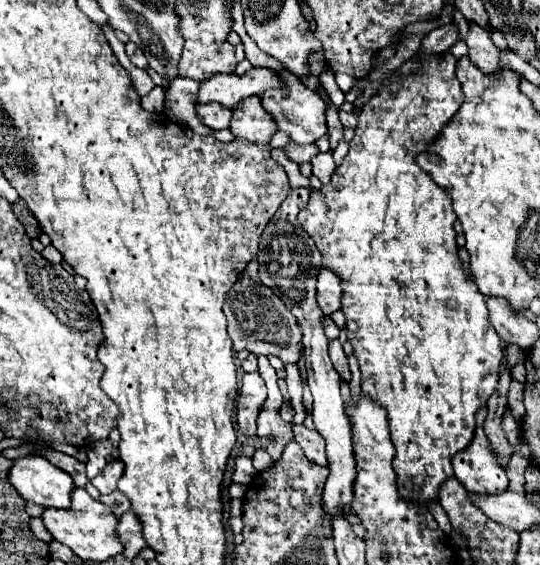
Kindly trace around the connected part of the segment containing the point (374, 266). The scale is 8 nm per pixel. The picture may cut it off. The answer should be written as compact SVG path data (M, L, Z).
M445 52L445 54L419 54L421 60L427 60L427 68L415 72L413 76L401 78L401 80L393 80L389 86L383 86L375 98L371 98L361 114L359 114L359 122L357 122L357 130L353 140L349 142L349 154L343 158L341 166L337 166L335 174L331 176L331 182L321 186L321 190L313 190L309 204L299 212L297 220L299 224L305 228L305 232L313 238L317 250L323 256L323 266L337 272L337 276L341 278L341 288L343 288L343 298L341 298L341 310L347 318L347 336L349 342L353 344L353 352L361 364L361 384L363 384L363 392L369 394L373 400L383 402L383 406L389 412L389 428L391 428L391 440L395 444L395 458L393 458L393 468L397 472L397 486L399 486L399 494L403 494L409 502L415 502L417 506L429 508L429 502L437 502L439 498L439 488L441 484L453 476L453 466L451 466L451 458L465 450L475 434L475 418L477 412L487 406L489 396L493 394L493 390L497 388L497 380L499 380L499 362L503 358L503 346L505 342L499 338L499 334L495 332L495 328L491 326L489 318L487 318L487 306L485 306L485 298L483 294L479 294L479 290L475 290L475 286L471 286L471 282L467 282L467 266L463 266L459 252L457 252L457 242L455 242L455 212L451 208L451 198L449 194L437 184L433 182L433 178L423 172L417 164L415 164L415 154L427 150L427 142L431 142L439 132L441 126L451 118L451 114L455 114L463 102L463 92L459 86L459 80L455 78L455 58Z

